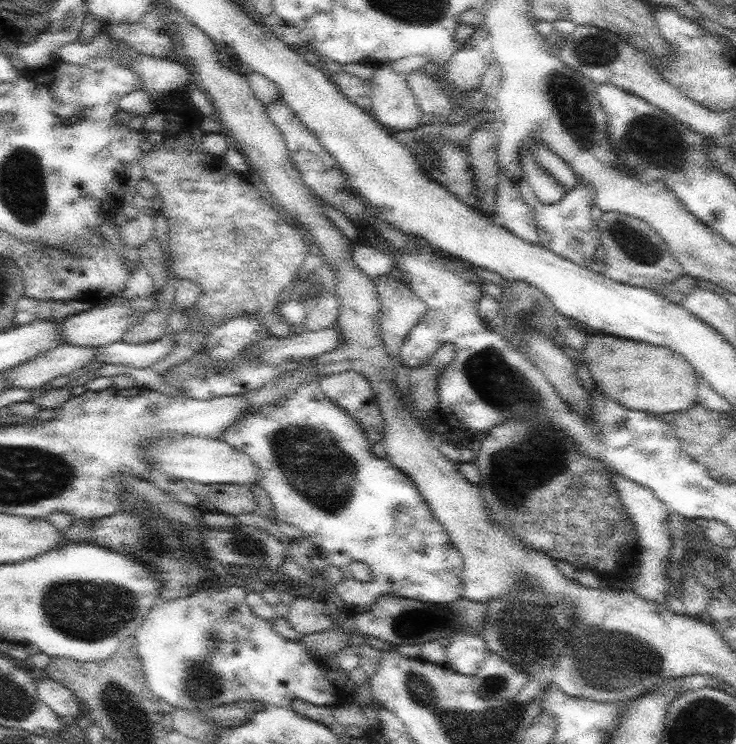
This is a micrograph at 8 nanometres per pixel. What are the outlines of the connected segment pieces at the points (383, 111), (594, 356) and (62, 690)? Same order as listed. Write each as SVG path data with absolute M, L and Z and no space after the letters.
M390 63L378 64L371 78L372 108L371 113L387 128L388 131L414 130L423 120L423 112L407 83L406 75L394 71Z
M598 332L590 333L582 356L596 389L622 407L660 416L684 412L697 404L698 372L671 348Z
M44 678L37 681L38 696L52 710L60 715L80 717L82 712L82 704L78 697L64 684L52 680L52 678Z

